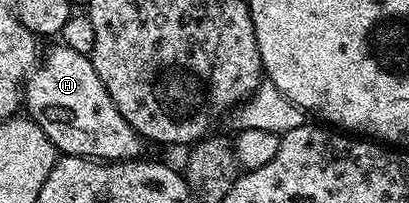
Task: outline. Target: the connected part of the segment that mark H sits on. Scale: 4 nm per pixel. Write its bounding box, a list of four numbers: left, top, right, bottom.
[21,44,140,160]

